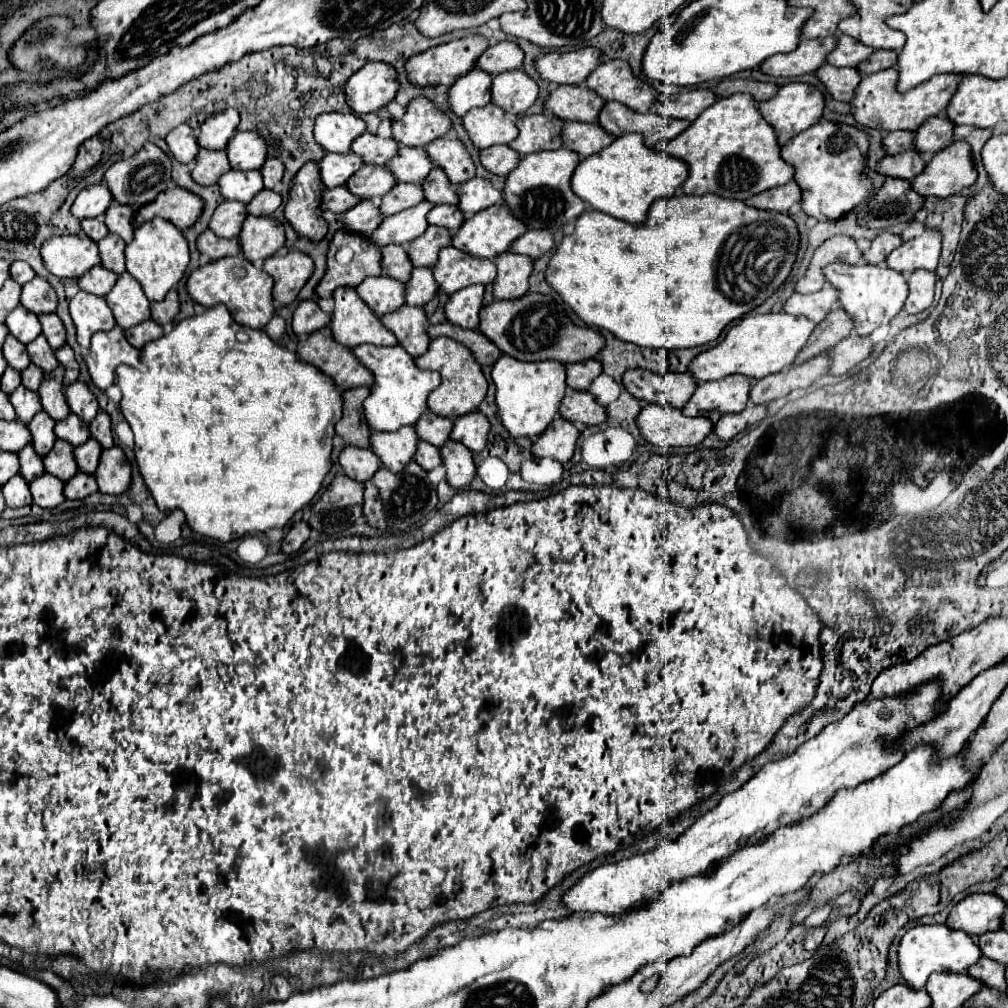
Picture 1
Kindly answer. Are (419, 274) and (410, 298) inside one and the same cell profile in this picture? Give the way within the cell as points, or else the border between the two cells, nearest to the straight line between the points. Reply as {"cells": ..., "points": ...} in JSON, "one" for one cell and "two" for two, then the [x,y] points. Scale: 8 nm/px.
{"cells":"one","points":[[418,287]]}

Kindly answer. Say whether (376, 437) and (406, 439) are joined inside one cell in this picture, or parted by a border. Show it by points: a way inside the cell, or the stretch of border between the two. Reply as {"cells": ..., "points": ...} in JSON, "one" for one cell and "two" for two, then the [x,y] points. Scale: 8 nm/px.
{"cells":"one","points":[[391,439]]}

